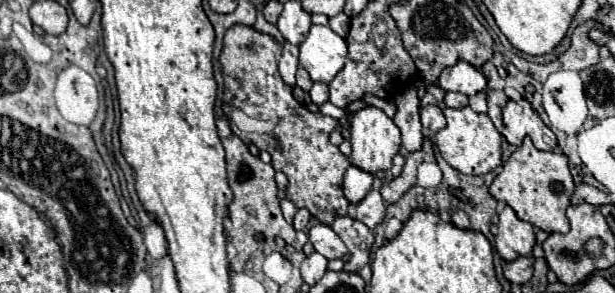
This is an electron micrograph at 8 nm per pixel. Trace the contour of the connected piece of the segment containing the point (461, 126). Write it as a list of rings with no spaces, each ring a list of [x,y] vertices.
[[[463,106],[459,110],[445,108],[443,114],[447,126],[435,134],[435,142],[449,166],[453,166],[463,174],[481,176],[501,164],[501,134],[497,132],[497,128],[493,126],[487,114],[477,114],[469,106]]]

